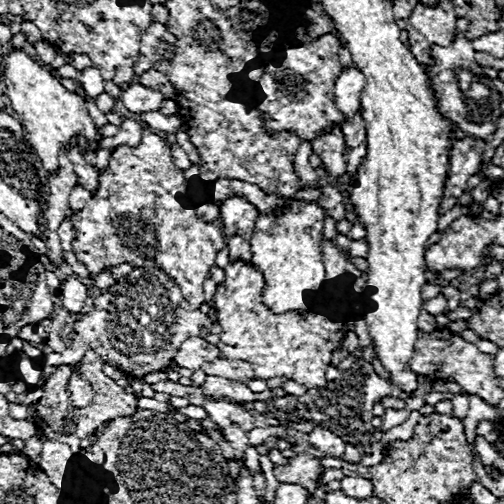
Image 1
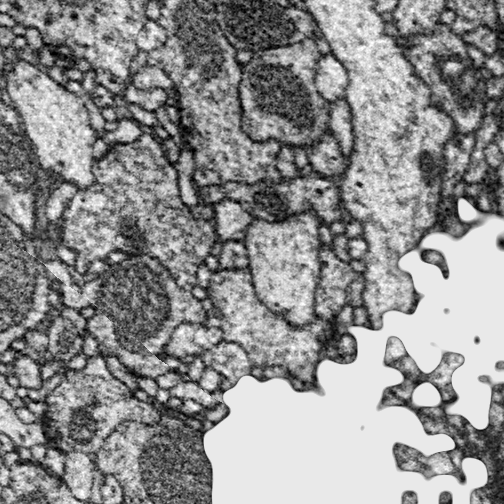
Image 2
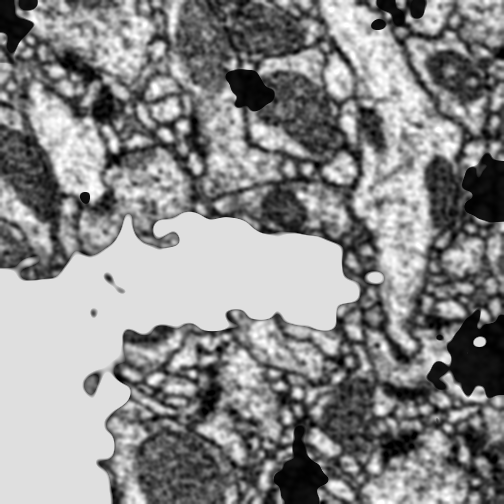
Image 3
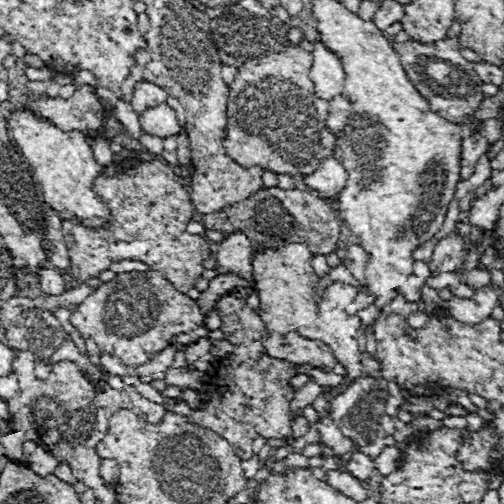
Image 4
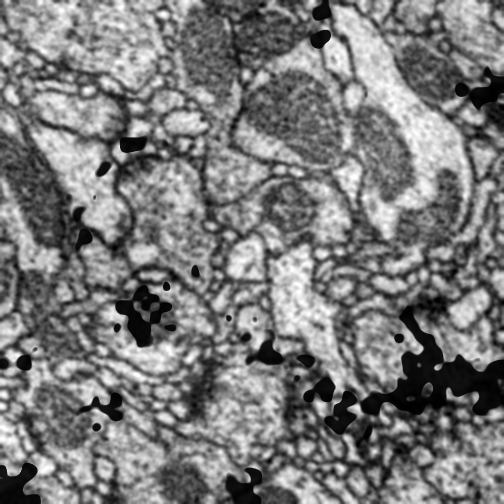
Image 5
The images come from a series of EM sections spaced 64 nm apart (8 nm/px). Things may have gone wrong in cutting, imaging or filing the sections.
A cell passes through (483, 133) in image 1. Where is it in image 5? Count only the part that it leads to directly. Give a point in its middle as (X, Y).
(432, 74)

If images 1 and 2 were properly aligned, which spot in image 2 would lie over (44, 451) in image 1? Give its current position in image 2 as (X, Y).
(59, 456)

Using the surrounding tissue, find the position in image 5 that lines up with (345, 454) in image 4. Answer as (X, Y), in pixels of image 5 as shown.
(341, 457)

